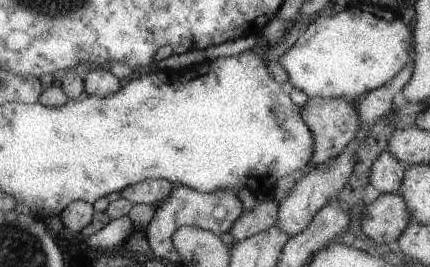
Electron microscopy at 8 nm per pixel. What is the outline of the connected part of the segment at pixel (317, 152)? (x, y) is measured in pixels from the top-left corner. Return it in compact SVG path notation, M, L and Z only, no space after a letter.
M310 97L299 109L301 119L309 128L313 140L312 156L303 171L312 169L325 159L334 158L356 136L358 115L354 101L345 98Z

